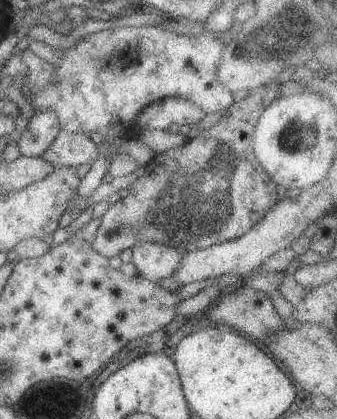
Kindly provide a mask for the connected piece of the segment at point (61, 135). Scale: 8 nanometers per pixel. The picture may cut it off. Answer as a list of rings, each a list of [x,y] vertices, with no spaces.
[[[59,130],[56,138],[40,153],[39,157],[52,166],[77,166],[93,163],[98,145],[87,139],[85,134]]]

